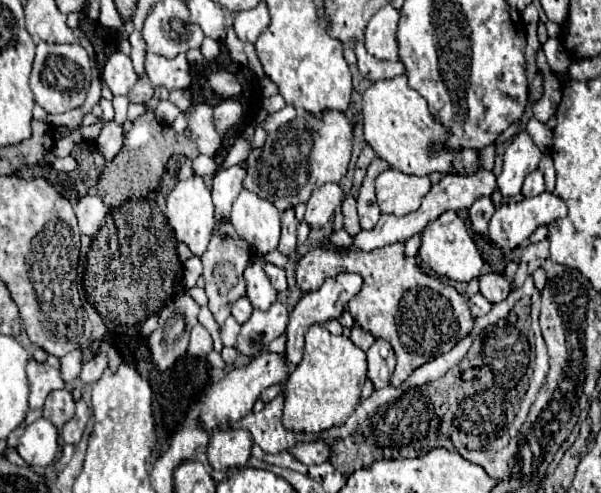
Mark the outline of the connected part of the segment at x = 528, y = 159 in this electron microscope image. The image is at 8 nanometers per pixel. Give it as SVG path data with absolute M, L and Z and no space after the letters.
M520 130L504 152L504 168L498 176L498 190L506 196L520 194L524 178L538 168L540 156L542 154L528 136L528 132Z

